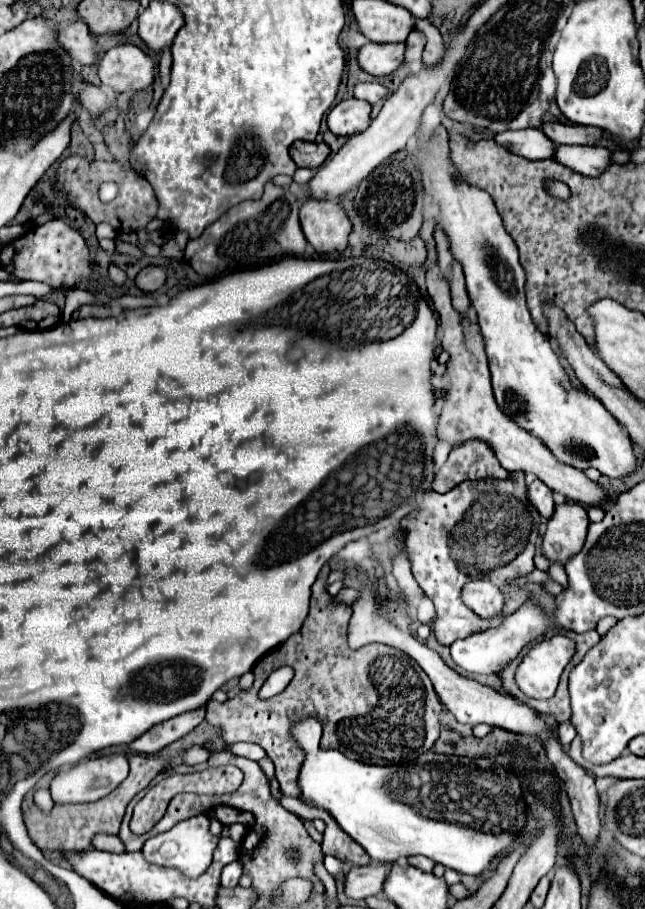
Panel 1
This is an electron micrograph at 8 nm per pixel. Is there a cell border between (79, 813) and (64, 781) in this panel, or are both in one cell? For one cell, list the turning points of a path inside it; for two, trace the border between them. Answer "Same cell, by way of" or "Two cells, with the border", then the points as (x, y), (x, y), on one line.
Two cells, with the border (54, 803), (89, 803), (108, 796), (129, 776), (130, 764), (128, 753)

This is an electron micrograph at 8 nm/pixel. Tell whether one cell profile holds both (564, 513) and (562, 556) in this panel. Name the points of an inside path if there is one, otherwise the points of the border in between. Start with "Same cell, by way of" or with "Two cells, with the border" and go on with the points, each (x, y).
Same cell, by way of (574, 543)

